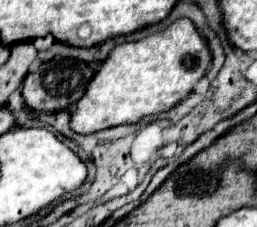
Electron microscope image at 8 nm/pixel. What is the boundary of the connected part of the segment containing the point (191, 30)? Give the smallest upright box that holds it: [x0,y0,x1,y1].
[69,17,209,135]

